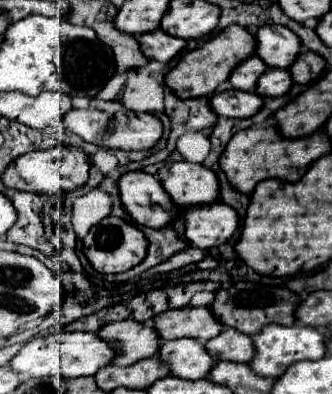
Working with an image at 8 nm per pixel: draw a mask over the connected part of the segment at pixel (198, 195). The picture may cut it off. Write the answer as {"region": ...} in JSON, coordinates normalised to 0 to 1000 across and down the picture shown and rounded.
{"region":[[[524,411],[482,426],[482,457],[518,508],[560,528],[590,518],[639,518],[663,503],[657,447],[614,416]]]}

